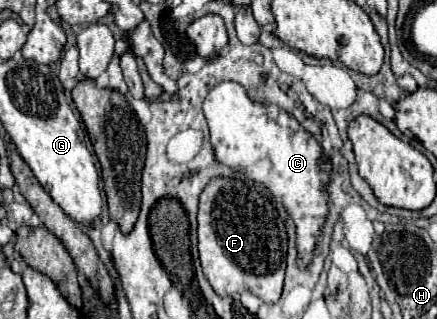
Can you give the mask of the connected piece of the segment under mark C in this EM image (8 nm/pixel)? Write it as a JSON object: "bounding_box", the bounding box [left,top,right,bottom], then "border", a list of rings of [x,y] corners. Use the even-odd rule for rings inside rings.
{"bounding_box":[203,82,331,264],"border":[[[237,82],[217,84],[203,102],[203,114],[211,130],[211,144],[217,160],[231,168],[243,168],[249,178],[265,184],[283,202],[297,224],[299,264],[309,264],[327,216],[323,184],[331,174],[329,164],[319,164],[323,154],[315,138],[287,112],[281,112],[279,120],[267,118],[265,106],[249,100],[243,86]]]}

